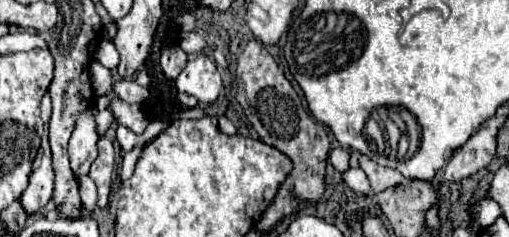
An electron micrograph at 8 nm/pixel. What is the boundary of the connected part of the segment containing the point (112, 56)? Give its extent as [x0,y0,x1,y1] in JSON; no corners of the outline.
[94,40,120,70]

